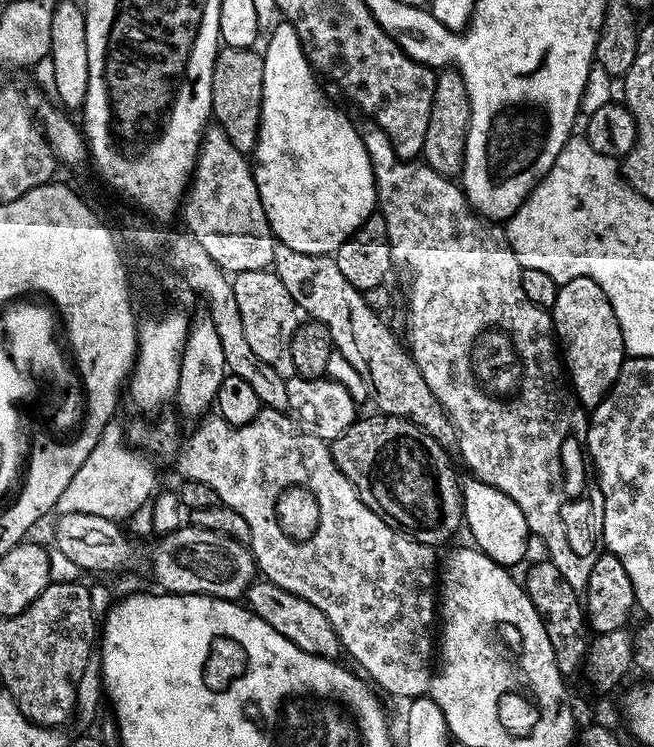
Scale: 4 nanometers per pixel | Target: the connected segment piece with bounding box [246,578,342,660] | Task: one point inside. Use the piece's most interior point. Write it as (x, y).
(293, 617)

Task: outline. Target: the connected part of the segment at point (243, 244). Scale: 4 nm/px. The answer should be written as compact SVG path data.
M212 126L200 141L200 151L196 154L196 166L182 200L182 216L188 235L193 236L210 254L210 258L225 273L268 270L272 268L272 258L277 239L264 213L260 195L256 190L256 180L252 177L252 164L243 152L234 150L230 140L220 128Z

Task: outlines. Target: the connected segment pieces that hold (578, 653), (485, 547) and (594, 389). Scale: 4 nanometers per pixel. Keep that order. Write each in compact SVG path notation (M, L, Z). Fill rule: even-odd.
M551 559L540 560L525 576L522 576L524 591L528 593L530 602L538 610L542 618L542 626L546 626L546 638L550 638L550 647L554 649L554 662L565 678L572 678L581 671L582 662L588 657L590 629L586 623L582 598L570 582L558 570Z
M470 476L461 483L463 494L463 525L469 530L473 545L487 554L490 559L507 568L514 568L526 556L528 542L532 540L528 519L516 501L497 487Z
M574 278L559 285L550 315L566 379L576 393L577 402L585 410L597 408L614 386L618 370L622 370L626 359L622 330L606 294L602 294L602 286L591 278Z

